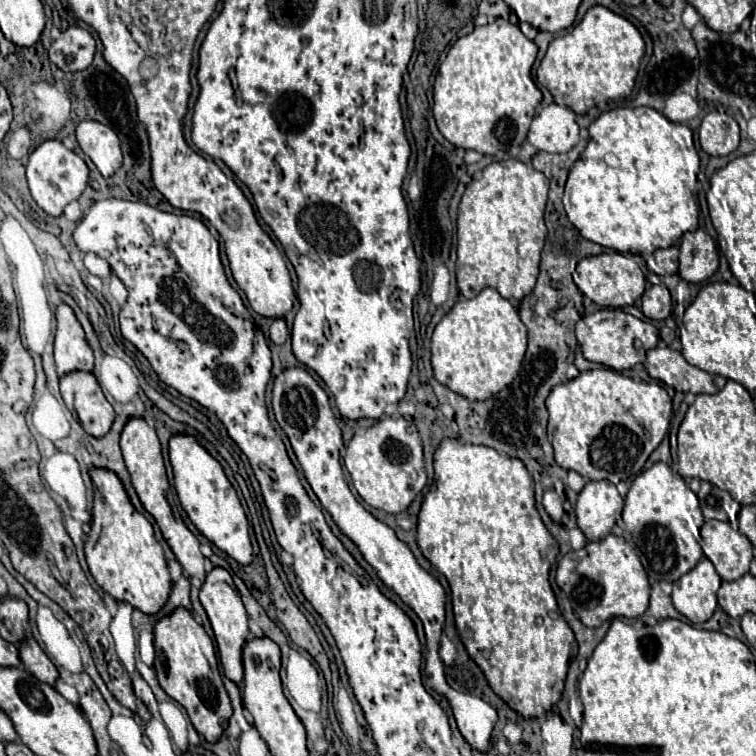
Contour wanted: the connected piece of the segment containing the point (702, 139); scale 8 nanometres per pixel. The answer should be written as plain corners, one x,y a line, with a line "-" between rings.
713,110
699,128
699,144
709,156
727,156
739,146
739,126
733,116

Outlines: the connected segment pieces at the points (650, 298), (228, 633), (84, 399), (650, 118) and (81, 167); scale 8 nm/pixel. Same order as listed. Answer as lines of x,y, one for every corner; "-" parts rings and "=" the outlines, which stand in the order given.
663,284
649,286
643,294
641,312
651,320
665,320
671,314
671,294
669,294
669,290
=
213,568
213,572
207,574
207,578
201,586
199,600
201,600
201,604
209,616
209,622
213,626
223,672
231,682
239,684
243,680
243,646
251,638
251,634
249,634
249,626
247,626
247,612
241,604
241,596
237,596
231,574
223,568
=
71,372
69,376
63,376
61,396
89,436
103,438
111,430
115,412
91,372
=
615,108
591,122
591,140
573,164
563,194
565,212
583,238
621,254
653,254
659,248
669,248
685,232
693,230
693,188
699,156
691,130
683,124
683,134
675,136
673,126
653,108
=
45,140
29,156
27,182
29,182
31,196
39,204
39,208
43,208
43,212
49,214
49,216
61,216
63,208
69,202
77,200
83,194
83,190
87,188
89,168
73,150
65,148
63,142
59,142
59,140

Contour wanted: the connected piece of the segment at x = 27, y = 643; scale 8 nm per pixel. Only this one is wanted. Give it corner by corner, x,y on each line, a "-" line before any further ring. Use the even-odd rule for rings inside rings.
27,636
19,644
19,658
21,658
25,670
29,670
41,682
55,686
55,680
59,678
59,672
57,672
55,664
47,658
47,654
39,648
39,644
35,642
33,636

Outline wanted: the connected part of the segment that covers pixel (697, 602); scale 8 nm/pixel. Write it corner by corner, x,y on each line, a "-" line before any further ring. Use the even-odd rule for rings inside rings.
701,558
699,564
673,582
673,606
691,622
701,624
713,616
717,608
717,590
721,578
707,558

